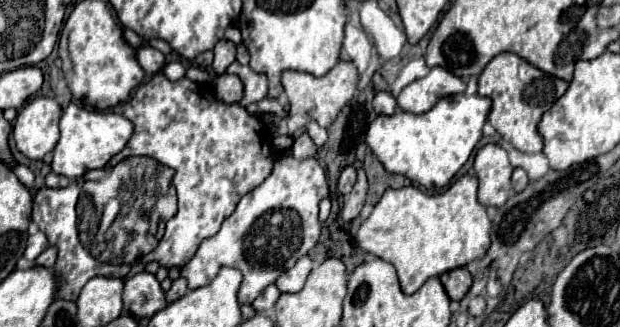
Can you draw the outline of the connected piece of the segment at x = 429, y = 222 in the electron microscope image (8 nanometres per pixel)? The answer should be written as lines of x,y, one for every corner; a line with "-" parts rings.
470,173
458,177
454,185
450,185
446,191
428,195
420,191
418,187
402,187
402,189
386,189
380,201
376,203
372,215
362,223
358,229
356,241
358,245
366,251
372,253
388,263
392,263
398,271
398,279
402,285
404,293
414,293
418,291
426,279
438,277
450,269
464,267
466,263
484,257
486,249
490,247
490,219
486,213
486,207
476,199
476,189
478,189
478,179

